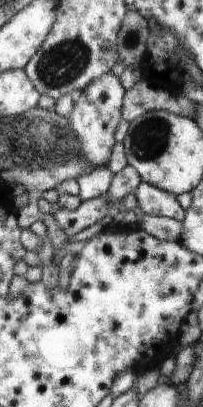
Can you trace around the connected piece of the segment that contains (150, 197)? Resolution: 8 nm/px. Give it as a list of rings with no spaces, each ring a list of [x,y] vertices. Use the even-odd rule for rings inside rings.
[[[142,181],[135,190],[138,205],[142,212],[155,217],[168,217],[179,223],[184,220],[185,210],[178,203],[176,195],[160,190]]]

